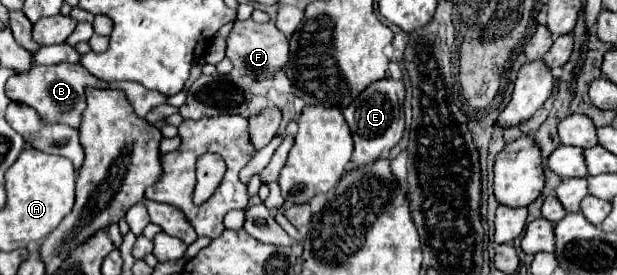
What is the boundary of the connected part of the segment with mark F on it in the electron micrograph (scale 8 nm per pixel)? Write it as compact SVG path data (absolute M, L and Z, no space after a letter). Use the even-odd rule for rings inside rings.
M251 18L245 22L239 22L233 26L229 38L227 38L227 58L233 62L235 70L251 80L267 80L273 78L273 74L287 66L289 60L289 42L287 38L277 30L273 22L257 24Z

